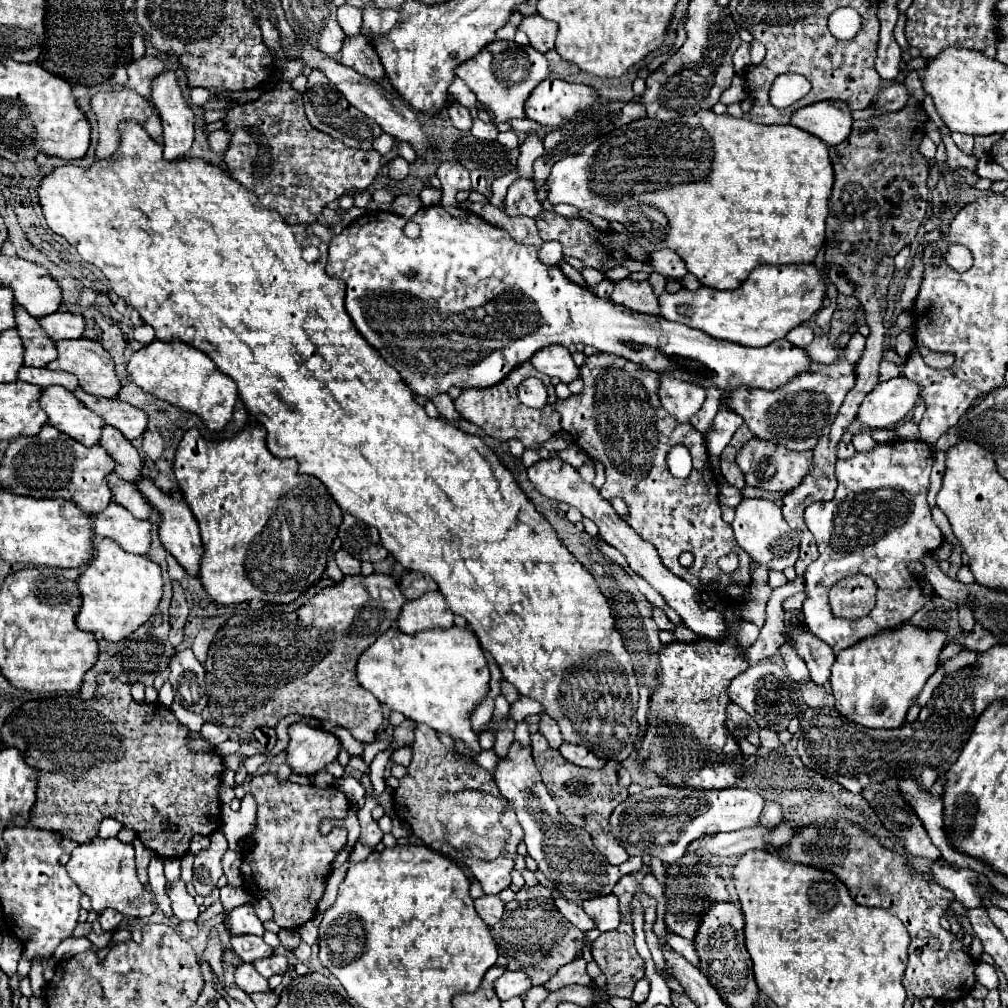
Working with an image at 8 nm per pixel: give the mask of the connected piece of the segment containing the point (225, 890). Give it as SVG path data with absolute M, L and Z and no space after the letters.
M221 887L221 903L223 903L223 927L227 931L227 935L231 935L229 925L227 925L227 917L231 913L231 909L239 907L245 901L253 901L253 897L243 889L243 887Z

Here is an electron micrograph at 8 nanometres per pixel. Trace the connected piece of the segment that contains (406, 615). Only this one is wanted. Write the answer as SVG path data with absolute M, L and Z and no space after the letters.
M435 591L419 597L417 601L405 603L397 619L397 627L403 633L417 633L433 627L449 629L453 627L453 613L447 609L443 595Z

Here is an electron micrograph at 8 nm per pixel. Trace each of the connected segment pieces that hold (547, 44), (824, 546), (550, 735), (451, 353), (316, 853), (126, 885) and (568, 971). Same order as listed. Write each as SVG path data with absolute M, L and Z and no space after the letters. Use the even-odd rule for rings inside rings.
M533 15L533 17L525 17L519 25L519 31L523 31L529 41L531 47L537 49L539 53L547 53L555 47L555 37L557 37L557 25L553 21L543 19L541 15Z
M893 441L893 443L879 443L869 453L855 453L847 461L837 463L837 481L839 487L835 491L835 497L831 501L811 503L805 509L805 523L809 531L817 539L819 547L819 559L813 561L805 571L805 591L807 599L803 603L805 613L805 625L809 631L829 643L829 647L839 653L863 637L869 637L885 627L897 627L899 623L907 621L919 607L927 605L927 601L935 601L939 597L937 593L925 593L919 585L919 581L907 571L907 565L911 561L921 561L929 551L935 551L943 543L943 535L939 527L931 519L931 507L927 503L927 491L929 491L929 475L931 475L931 461L933 461L933 449L931 445L923 441ZM863 573L871 579L875 579L879 591L877 591L877 605L869 613L869 617L861 617L855 621L847 621L843 617L835 617L831 613L831 605L827 601L831 585L835 585L839 579Z
M547 713L541 715L541 721L539 721L539 733L541 733L541 735L549 741L549 745L555 747L555 749L563 743L563 739L561 739L561 731L559 731L559 725L557 725Z
M431 205L431 207L421 207L415 215L413 215L413 221L421 227L421 235L417 239L409 239L405 233L403 233L403 227L405 227L405 219L395 215L395 213L387 213L387 211L367 211L363 213L361 217L357 217L355 221L351 221L337 237L331 239L329 243L329 261L327 261L327 275L335 277L335 279L343 279L345 285L347 285L347 299L345 299L345 307L347 307L347 313L351 315L357 331L367 339L371 341L371 345L385 357L385 361L399 369L403 381L411 387L411 391L415 395L423 395L423 397L435 397L439 393L445 393L449 387L457 385L457 387L491 387L495 383L499 383L513 367L517 367L519 363L525 363L529 361L529 357L539 351L541 347L547 347L547 345L591 345L603 353L611 353L611 355L619 355L619 357L625 357L633 363L639 363L643 365L645 369L651 369L655 373L671 373L673 377L679 377L683 381L691 381L693 385L703 385L705 389L709 387L715 387L715 389L721 389L721 391L733 391L733 389L739 389L739 387L747 387L747 389L767 389L767 391L775 391L779 387L783 387L787 381L791 381L791 377L797 377L799 373L807 373L811 369L811 357L807 355L805 349L801 347L795 347L791 345L787 339L779 339L779 341L773 341L771 345L765 345L765 347L743 347L743 345L735 345L731 341L719 341L715 337L707 337L707 333L703 331L697 331L697 329L691 329L683 323L673 323L673 321L667 321L659 315L643 315L643 313L635 313L623 305L615 305L611 299L601 299L597 297L595 293L591 293L587 287L581 287L577 283L573 283L569 277L565 277L565 273L557 267L557 265L551 265L547 267L545 263L541 263L539 255L537 255L537 247L533 245L521 245L517 241L511 239L511 235L505 231L505 229L499 229L495 225L489 225L487 221L483 221L479 215L467 211L467 217L453 217L447 213L447 209L443 205ZM413 271L415 273L415 279L407 279L407 273ZM399 327L403 329L403 339L405 339L405 345L411 345L413 349L399 349Z
M273 773L255 775L249 783L249 789L251 789L253 799L257 801L257 827L251 833L253 845L251 845L249 853L243 853L243 863L241 863L241 875L245 881L245 889L249 889L249 893L255 893L255 895L263 891L263 899L267 899L275 911L273 921L281 929L297 929L305 921L313 919L313 915L317 911L317 901L321 899L323 889L325 889L325 877L331 873L331 863L333 863L335 855L347 843L347 829L333 827L331 833L323 835L319 831L319 827L321 827L323 819L345 819L349 801L347 801L345 793L337 787L319 789L315 785L301 787L301 785L295 785L289 781L277 783Z
M95 837L89 843L77 845L71 851L71 859L65 865L67 873L83 893L89 895L91 907L101 913L103 909L111 907L117 909L125 919L129 917L149 917L155 911L155 903L151 901L147 889L139 881L135 873L135 857L133 857L133 845L119 841L117 837L113 839L101 839Z
M583 957L567 963L563 969L557 971L555 977L551 977L551 979L545 983L545 987L547 987L549 991L557 991L557 989L567 987L567 985L573 985L573 983L589 985L589 983L591 983L591 977L587 977L585 965L587 965L587 961L585 961Z

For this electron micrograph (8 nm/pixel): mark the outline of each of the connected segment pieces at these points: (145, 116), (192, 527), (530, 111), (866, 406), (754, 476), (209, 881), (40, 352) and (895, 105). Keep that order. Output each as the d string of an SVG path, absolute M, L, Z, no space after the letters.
M131 89L97 93L91 99L91 107L97 113L99 145L109 147L109 155L115 151L113 145L119 145L119 123L123 121L137 121L155 141L161 139L161 121L157 113L151 109L151 103L147 99L139 97Z
M143 475L139 481L135 481L135 485L139 487L141 495L151 503L153 511L159 515L159 537L161 537L163 547L187 569L187 573L197 575L199 573L199 559L203 555L203 543L199 537L199 525L193 517L189 505L183 499L179 499L177 495L161 491L151 477Z
M547 77L527 99L525 111L527 119L539 121L549 129L557 129L579 113L579 109L587 109L587 105L597 99L599 93L593 87Z
M893 377L877 383L871 393L863 399L857 419L867 429L891 429L897 425L917 403L919 387L905 379Z
M751 439L743 445L743 449L737 453L737 465L745 475L747 485L761 487L765 491L791 491L799 485L799 481L807 475L807 469L811 469L813 451L807 453L795 453L785 447L779 447L775 443L763 441L763 439Z
M221 831L213 833L210 841L211 845L207 849L195 853L195 865L193 865L193 885L197 895L203 897L215 889L219 877L223 875L221 857L228 849L227 840Z
M15 307L17 331L23 339L23 357L29 367L45 367L57 357L55 343L47 337L35 317L31 317L23 307Z
M893 83L885 89L879 91L879 113L889 113L889 111L899 111L907 105L909 101L909 91L905 83Z

